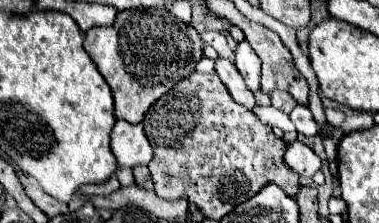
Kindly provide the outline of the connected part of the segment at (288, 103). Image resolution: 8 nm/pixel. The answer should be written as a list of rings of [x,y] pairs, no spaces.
[[[273,90],[271,94],[271,104],[277,108],[277,110],[281,110],[281,112],[285,112],[285,114],[289,114],[293,108],[295,108],[295,98],[289,94],[289,92],[281,92],[281,90]]]

